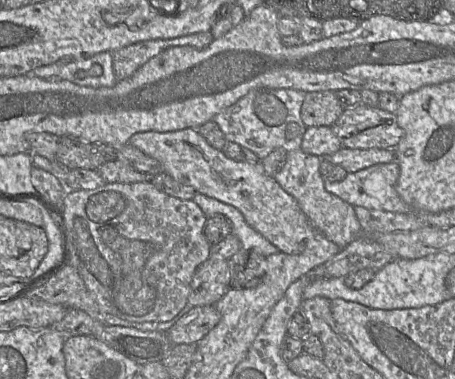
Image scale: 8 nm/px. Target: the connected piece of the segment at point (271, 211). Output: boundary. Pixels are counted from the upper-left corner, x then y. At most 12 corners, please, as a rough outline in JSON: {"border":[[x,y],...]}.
{"border":[[193,128],[128,143],[176,181],[237,208],[297,255],[316,229],[261,161],[232,160]]}

